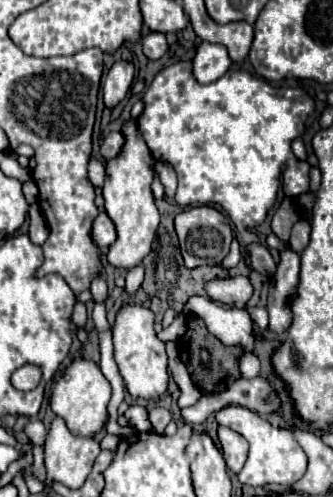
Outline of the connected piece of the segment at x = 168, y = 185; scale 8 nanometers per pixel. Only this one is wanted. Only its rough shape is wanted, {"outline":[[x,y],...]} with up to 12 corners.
{"outline":[[158,161],[156,169],[166,195],[176,193],[176,177],[172,165]]}

